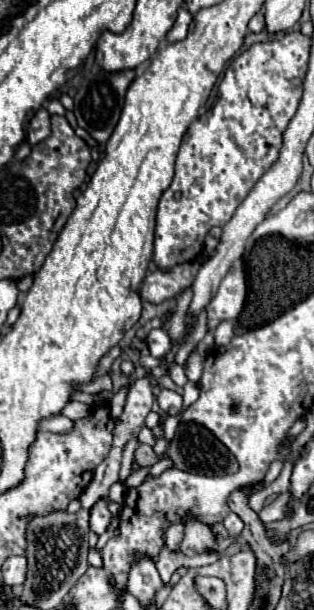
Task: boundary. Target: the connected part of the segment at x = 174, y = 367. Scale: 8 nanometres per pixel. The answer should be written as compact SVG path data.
M164 364L166 368L168 368L168 374L170 374L170 378L178 384L178 386L184 386L186 382L188 382L188 378L186 378L186 374L184 374L184 370L182 370L182 366L178 366L178 364Z

